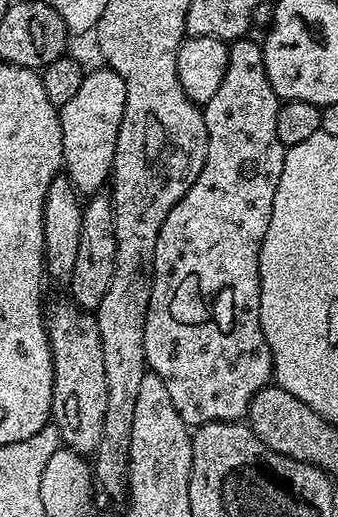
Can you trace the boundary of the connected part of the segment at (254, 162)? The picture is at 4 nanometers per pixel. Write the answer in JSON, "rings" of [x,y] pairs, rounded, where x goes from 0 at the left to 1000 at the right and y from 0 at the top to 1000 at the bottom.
{"rings":[[[695,77],[680,87],[675,137],[639,184],[604,199],[615,292],[604,323],[556,369],[497,408],[462,462],[456,538],[426,625],[426,679],[441,720],[459,721],[497,754],[509,787],[553,826],[621,814],[713,816],[766,756],[802,743],[811,696],[769,625],[769,485],[828,338],[840,331],[849,282],[817,269],[817,222],[828,191],[781,137],[781,106],[760,77]]]}

